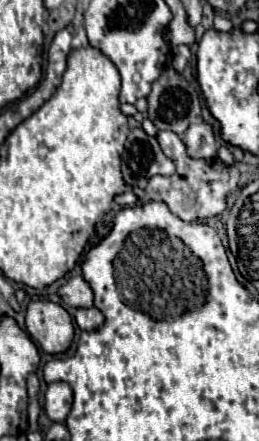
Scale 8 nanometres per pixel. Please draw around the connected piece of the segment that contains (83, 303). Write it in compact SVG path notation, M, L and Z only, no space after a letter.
M82 276L68 278L68 282L58 290L58 294L60 294L62 302L72 308L92 308L94 306L92 304L94 292Z

